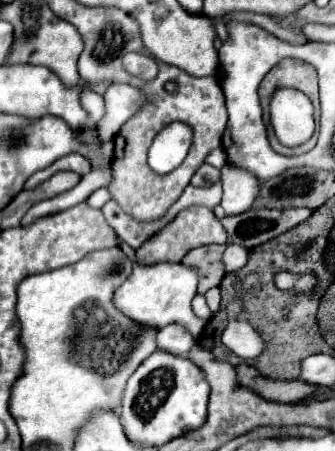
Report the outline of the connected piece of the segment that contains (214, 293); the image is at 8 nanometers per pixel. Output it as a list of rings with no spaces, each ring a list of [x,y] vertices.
[[[212,288],[206,292],[206,300],[208,300],[208,308],[210,308],[210,314],[216,316],[220,312],[220,290],[218,288]]]

